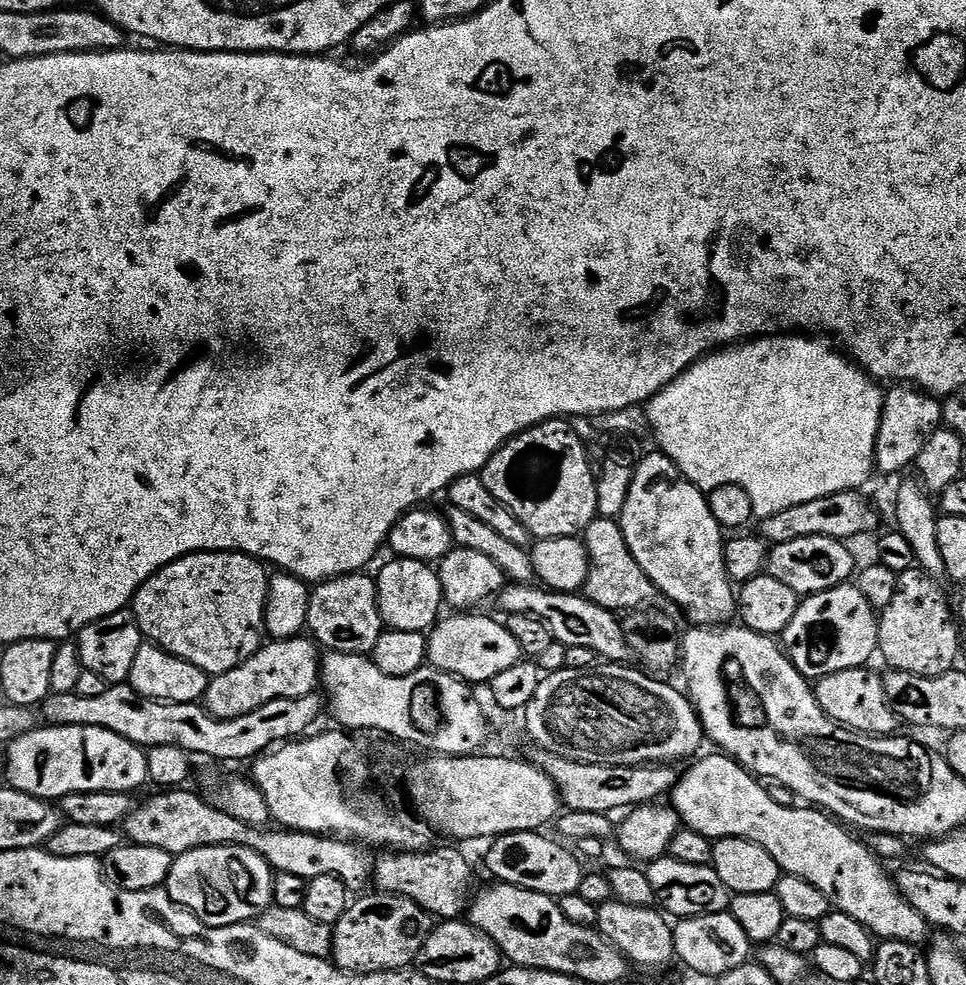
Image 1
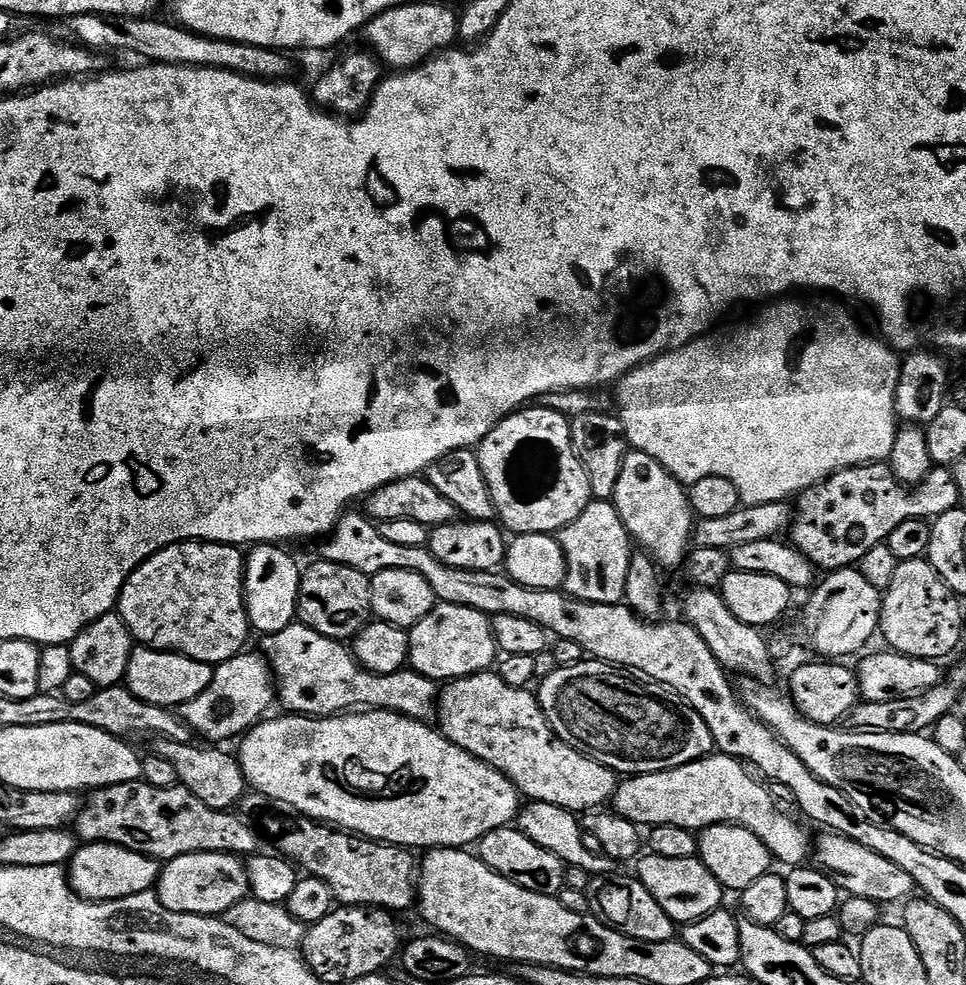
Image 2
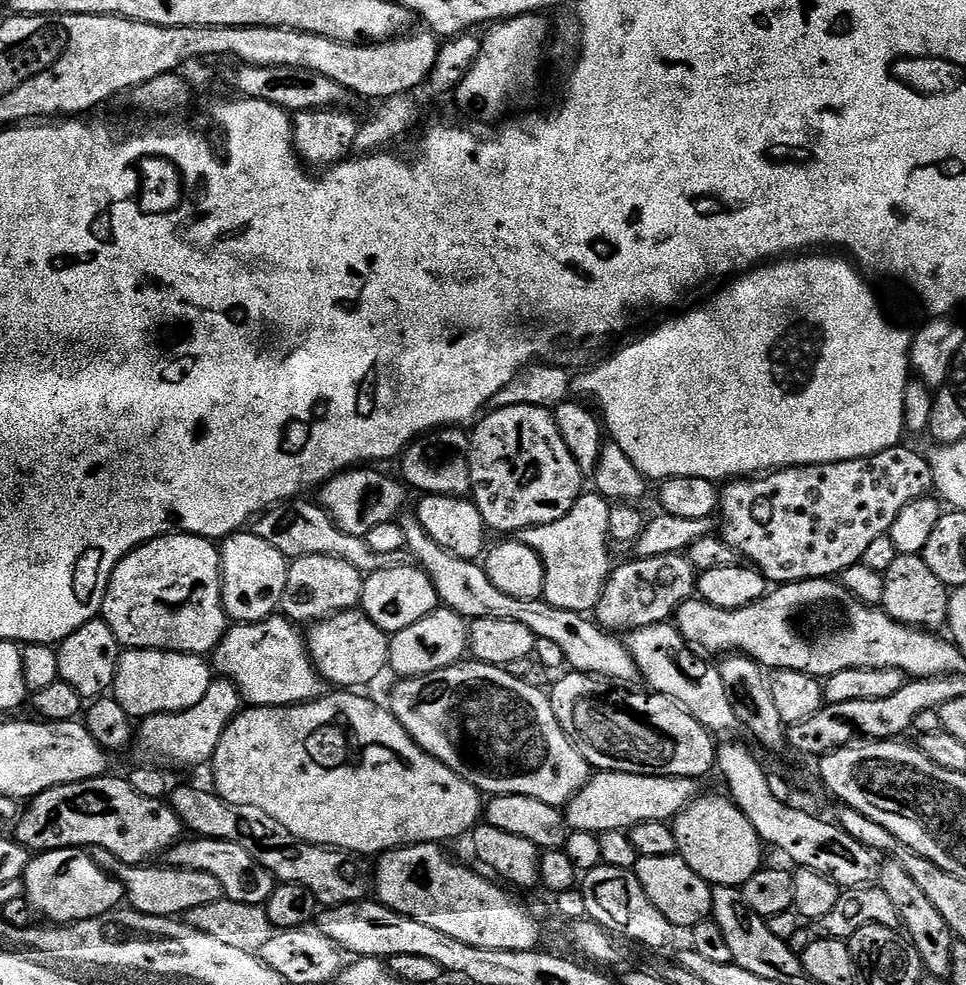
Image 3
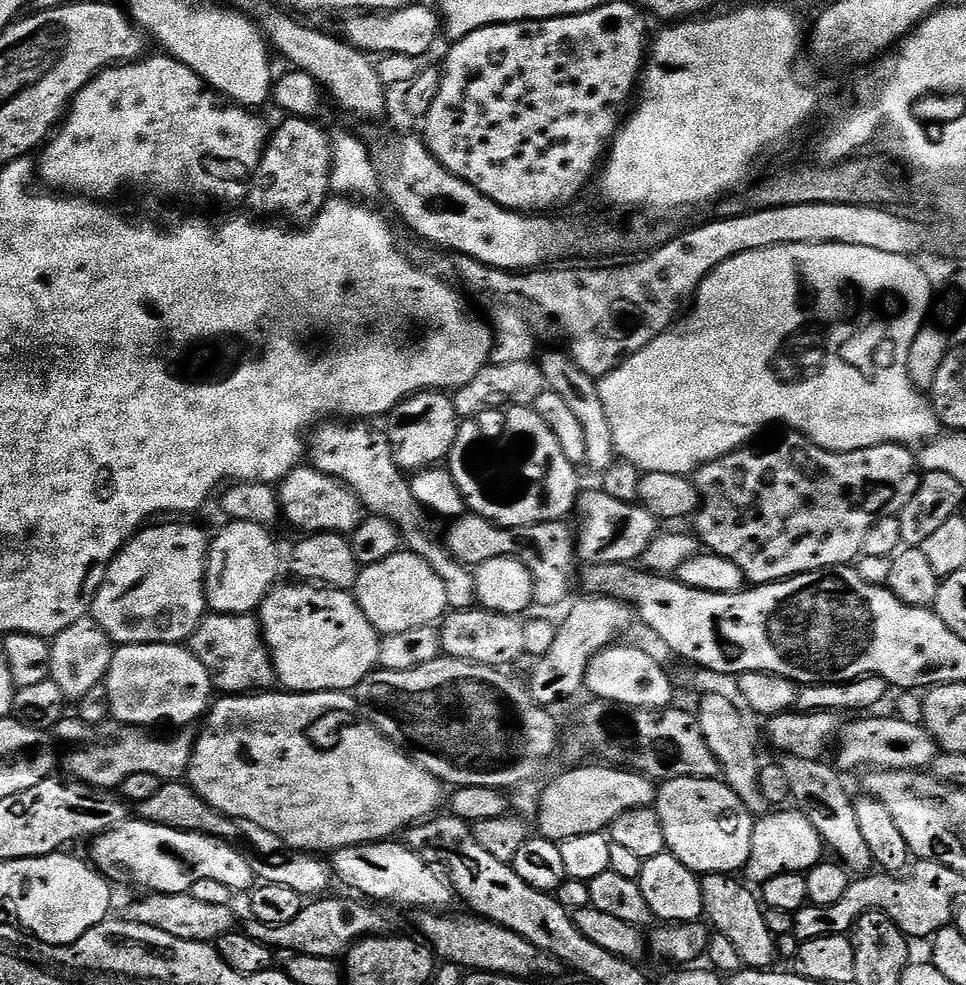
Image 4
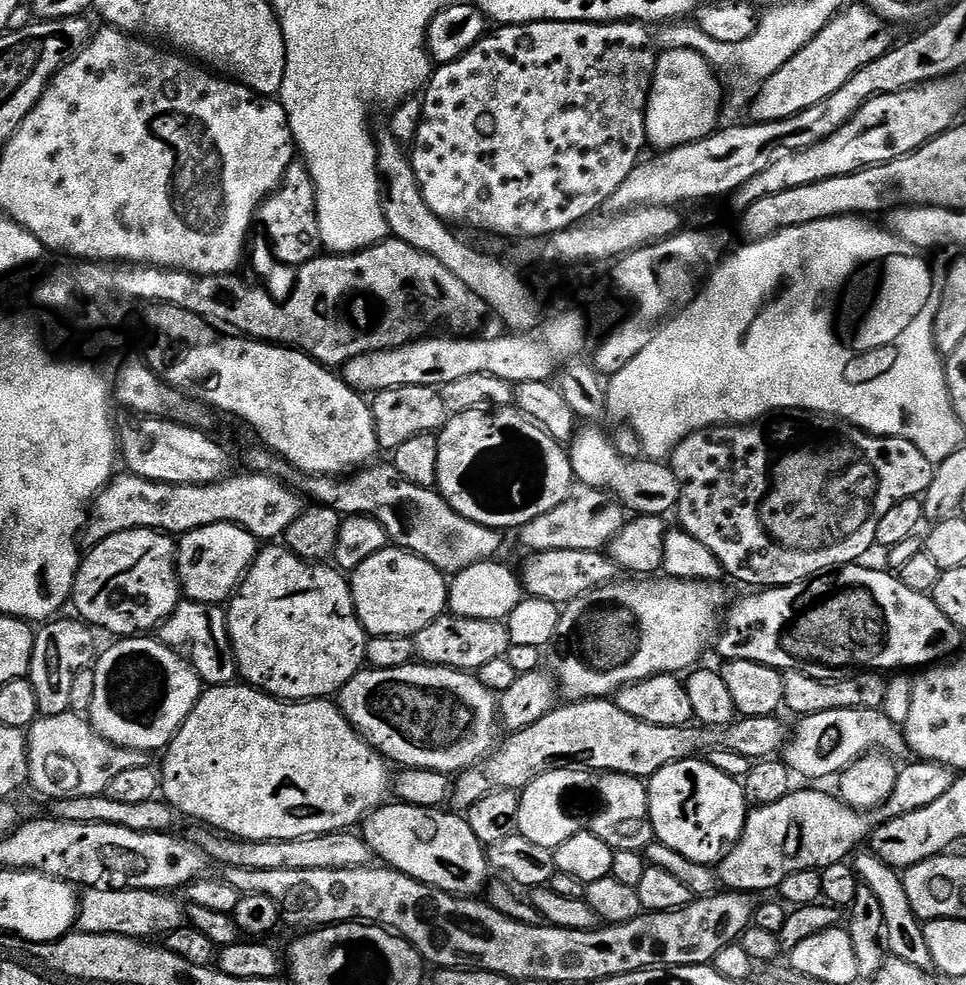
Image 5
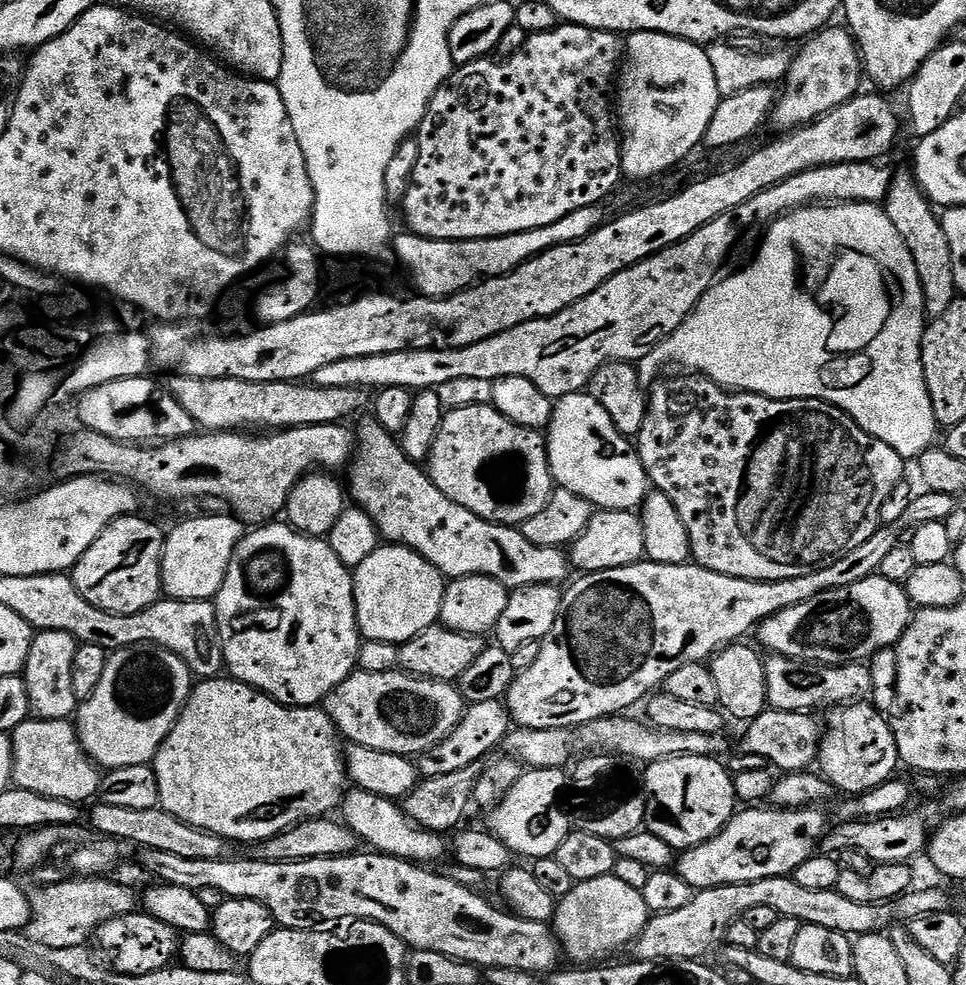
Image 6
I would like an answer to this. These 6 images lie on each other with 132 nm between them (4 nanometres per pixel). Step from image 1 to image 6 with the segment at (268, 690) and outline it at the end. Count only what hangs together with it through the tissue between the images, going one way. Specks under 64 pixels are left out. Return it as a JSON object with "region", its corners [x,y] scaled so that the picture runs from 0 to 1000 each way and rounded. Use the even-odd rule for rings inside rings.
{"region":[[[24,731],[10,744],[12,754],[11,795],[48,810],[60,810],[80,818],[102,805],[105,781],[92,772],[70,731]]]}

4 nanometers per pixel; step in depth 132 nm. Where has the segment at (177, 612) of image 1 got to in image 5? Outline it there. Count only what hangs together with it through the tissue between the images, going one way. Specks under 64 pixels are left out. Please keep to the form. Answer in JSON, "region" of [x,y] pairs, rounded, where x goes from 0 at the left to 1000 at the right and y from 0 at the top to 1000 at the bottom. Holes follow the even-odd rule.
{"region":[[[140,536],[139,538],[130,538],[118,542],[109,548],[98,549],[94,553],[95,557],[86,561],[83,570],[83,578],[79,580],[79,590],[75,596],[75,607],[72,610],[73,616],[79,616],[78,624],[86,629],[88,634],[94,636],[96,639],[102,640],[105,638],[108,642],[113,642],[116,648],[136,648],[146,644],[153,644],[165,639],[166,635],[177,625],[178,620],[188,611],[188,598],[186,596],[186,587],[182,583],[182,554],[183,549],[179,547],[173,540],[161,540],[157,536]]]}

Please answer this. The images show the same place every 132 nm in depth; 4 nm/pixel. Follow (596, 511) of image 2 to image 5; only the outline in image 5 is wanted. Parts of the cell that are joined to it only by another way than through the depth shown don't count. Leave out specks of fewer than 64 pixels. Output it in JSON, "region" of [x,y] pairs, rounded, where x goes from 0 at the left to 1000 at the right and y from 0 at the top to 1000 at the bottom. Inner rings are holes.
{"region":[[[386,470],[355,485],[351,483],[320,482],[319,499],[324,509],[334,515],[345,516],[353,525],[380,524],[390,528],[393,536],[402,543],[403,549],[411,556],[436,564],[448,573],[454,581],[471,583],[501,569],[512,570],[522,548],[512,536],[491,528],[483,528],[471,520],[450,494],[433,493],[416,481],[405,470]]]}

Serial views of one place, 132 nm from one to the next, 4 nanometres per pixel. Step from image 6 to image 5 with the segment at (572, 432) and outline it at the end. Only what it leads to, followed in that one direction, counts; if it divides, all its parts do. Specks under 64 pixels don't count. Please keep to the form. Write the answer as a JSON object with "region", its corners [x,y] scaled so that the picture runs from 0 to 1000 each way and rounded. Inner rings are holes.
{"region":[[[605,432],[593,442],[587,461],[592,466],[592,481],[597,488],[601,487],[605,495],[619,495],[635,504],[646,513],[651,521],[664,524],[686,525],[687,520],[695,521],[704,507],[704,491],[697,485],[696,478],[686,470],[670,465],[651,465],[640,461],[640,457],[634,452],[628,442],[620,439],[620,434]]]}

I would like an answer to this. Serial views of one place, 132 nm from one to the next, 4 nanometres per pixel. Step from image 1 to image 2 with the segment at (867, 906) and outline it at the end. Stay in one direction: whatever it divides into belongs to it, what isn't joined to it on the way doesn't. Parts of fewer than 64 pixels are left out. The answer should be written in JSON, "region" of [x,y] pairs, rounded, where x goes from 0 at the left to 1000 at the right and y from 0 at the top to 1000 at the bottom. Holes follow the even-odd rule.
{"region":[[[738,765],[693,784],[649,789],[638,797],[637,816],[636,824],[659,839],[684,837],[728,843],[740,837],[763,837],[781,846],[795,860],[797,868],[806,876],[808,873],[810,876],[816,877],[815,879],[831,878],[835,874],[832,872],[835,869],[837,872],[839,869],[839,849],[836,853],[835,843],[826,834],[819,832],[816,829],[819,827],[815,823],[804,820],[803,815],[797,810],[794,799],[767,773],[758,768]]]}

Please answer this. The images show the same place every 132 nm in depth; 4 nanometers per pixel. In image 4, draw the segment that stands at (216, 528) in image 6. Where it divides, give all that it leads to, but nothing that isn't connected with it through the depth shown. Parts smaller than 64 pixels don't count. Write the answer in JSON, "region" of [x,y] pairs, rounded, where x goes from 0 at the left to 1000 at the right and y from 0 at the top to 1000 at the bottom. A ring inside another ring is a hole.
{"region":[[[240,528],[225,544],[218,545],[211,602],[215,605],[215,615],[220,622],[229,625],[256,625],[264,622],[272,609],[277,606],[278,601],[286,596],[288,592],[286,584],[290,581],[290,560],[277,540],[281,539],[272,532]]]}

